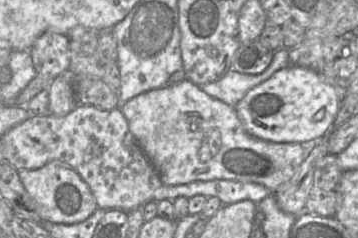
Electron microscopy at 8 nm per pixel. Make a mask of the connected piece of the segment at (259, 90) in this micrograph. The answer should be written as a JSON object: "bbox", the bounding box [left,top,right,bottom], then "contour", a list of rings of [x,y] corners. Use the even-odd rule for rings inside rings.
{"bbox":[234,65,340,143],"contour":[[[288,65],[250,89],[234,109],[246,131],[256,138],[275,143],[306,143],[329,133],[340,103],[339,90],[316,71]]]}

